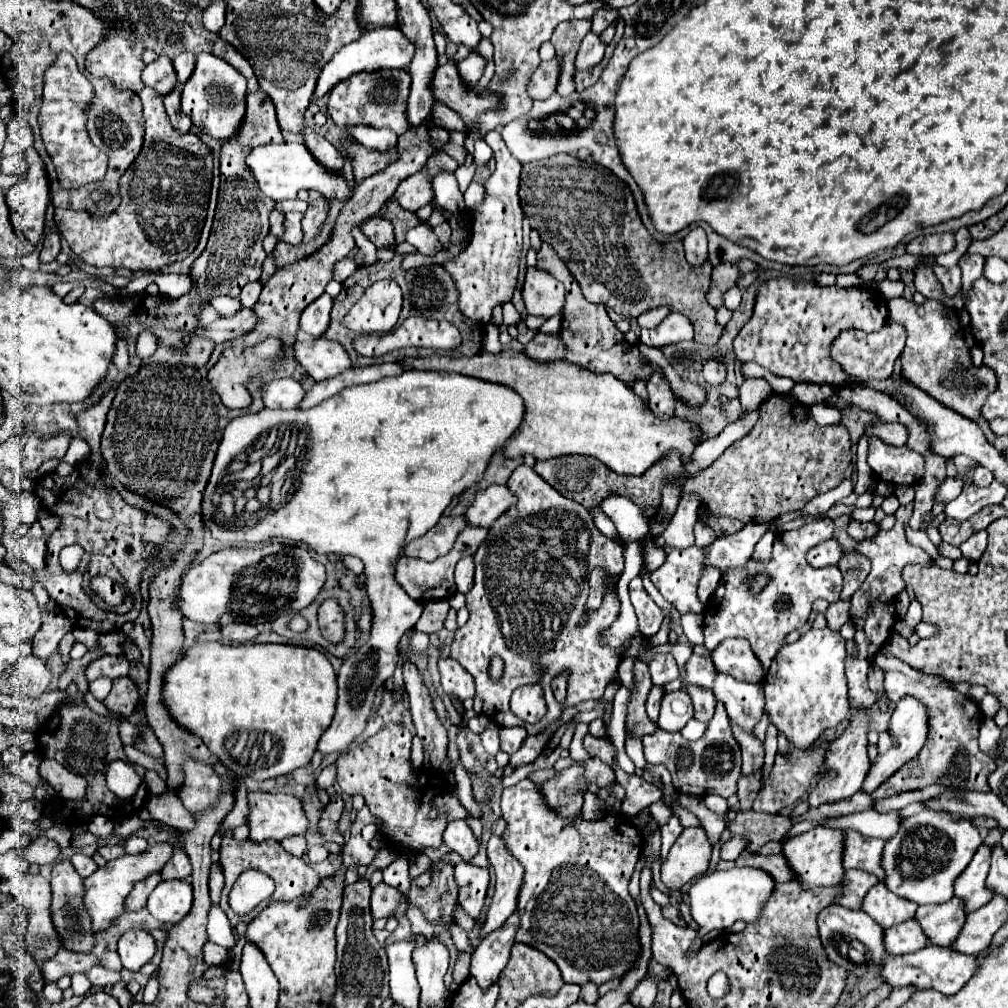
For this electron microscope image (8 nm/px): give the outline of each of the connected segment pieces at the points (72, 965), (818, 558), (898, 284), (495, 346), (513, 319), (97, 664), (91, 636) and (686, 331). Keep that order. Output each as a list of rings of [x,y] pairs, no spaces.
[[[61,951],[53,961],[47,961],[41,971],[45,979],[57,981],[63,975],[73,975],[73,973],[87,973],[93,965],[97,963],[97,957],[93,953],[73,953],[73,951]]]
[[[829,539],[829,541],[823,541],[823,543],[809,549],[807,563],[815,569],[823,569],[829,565],[835,565],[839,561],[839,557],[843,557],[841,545],[835,539]]]
[[[883,279],[879,281],[879,291],[883,293],[885,299],[891,299],[891,297],[901,297],[903,295],[903,281],[889,281],[889,279]]]
[[[487,325],[487,333],[483,337],[483,349],[489,353],[499,353],[501,351],[501,343],[499,343],[499,329],[493,325]]]
[[[505,303],[503,305],[503,323],[505,325],[517,325],[521,321],[521,315],[515,311],[513,303]]]
[[[104,655],[101,659],[93,661],[87,669],[87,681],[95,681],[97,677],[110,677],[116,679],[128,676],[129,661],[124,656]]]
[[[73,629],[73,635],[79,643],[85,643],[89,649],[93,649],[93,645],[97,645],[97,637],[99,637],[93,629]]]
[[[669,313],[659,323],[659,327],[641,329],[639,339],[647,347],[663,349],[667,345],[675,345],[675,343],[681,343],[681,341],[691,341],[693,339],[693,325],[689,323],[689,319],[685,315]]]

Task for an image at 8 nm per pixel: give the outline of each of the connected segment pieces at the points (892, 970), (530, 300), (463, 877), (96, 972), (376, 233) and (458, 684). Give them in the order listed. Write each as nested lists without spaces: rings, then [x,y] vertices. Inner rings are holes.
[[[927,945],[917,953],[909,953],[901,957],[885,957],[879,975],[891,987],[913,985],[917,991],[933,989],[943,995],[955,995],[969,981],[969,977],[973,977],[975,963],[977,957],[965,957],[963,953],[953,953],[951,949],[933,949],[933,945]]]
[[[527,269],[525,287],[523,287],[523,301],[529,315],[539,315],[551,319],[559,315],[565,303],[565,287],[559,281],[553,281],[541,269]]]
[[[459,863],[455,865],[453,871],[457,889],[459,889],[459,903],[461,907],[477,919],[483,903],[485,903],[485,893],[489,885],[489,871],[485,867],[475,867],[469,863]]]
[[[93,967],[89,973],[87,973],[87,979],[91,981],[91,985],[95,987],[105,987],[105,985],[113,985],[117,981],[121,981],[121,975],[111,971],[111,969],[105,969],[105,967]]]
[[[375,215],[373,221],[365,221],[365,225],[361,225],[361,233],[363,233],[377,249],[395,247],[393,225],[389,225],[389,221],[385,221],[385,219],[379,217],[379,215]]]
[[[451,657],[447,659],[441,659],[439,661],[439,673],[441,673],[441,685],[445,689],[447,695],[455,693],[461,701],[465,701],[467,697],[473,697],[475,695],[475,685],[473,685],[473,677],[457,663],[453,661]],[[445,667],[447,669],[447,675],[445,675]]]

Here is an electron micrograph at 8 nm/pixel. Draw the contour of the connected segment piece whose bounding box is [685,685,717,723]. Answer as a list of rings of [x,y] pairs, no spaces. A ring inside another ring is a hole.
[[[691,685],[685,691],[689,693],[689,697],[693,701],[693,707],[695,707],[695,715],[693,717],[707,723],[713,717],[713,711],[715,711],[715,705],[717,705],[713,693],[709,693],[709,689],[697,689],[695,685]]]

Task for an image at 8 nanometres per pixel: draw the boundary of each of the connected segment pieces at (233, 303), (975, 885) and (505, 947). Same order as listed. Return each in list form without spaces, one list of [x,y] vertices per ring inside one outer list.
[[[217,295],[215,301],[209,301],[209,303],[217,309],[219,315],[231,315],[231,313],[237,313],[237,309],[241,307],[239,299],[233,299],[233,297],[221,297],[221,295]]]
[[[981,845],[967,869],[955,879],[955,897],[963,901],[965,913],[971,913],[979,907],[983,907],[989,899],[993,899],[993,893],[985,889],[985,877],[989,873],[989,845]]]
[[[513,913],[501,929],[489,933],[481,941],[481,945],[473,951],[469,975],[475,977],[481,989],[489,989],[499,981],[499,975],[509,961],[509,951],[513,947],[517,925],[519,925],[519,913]]]

